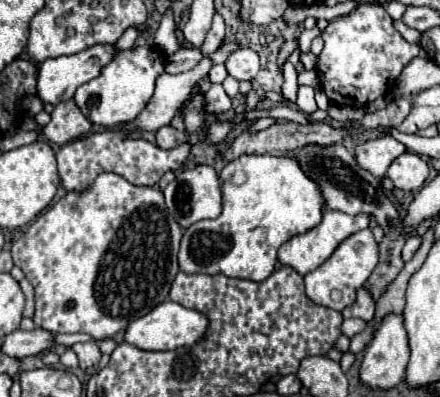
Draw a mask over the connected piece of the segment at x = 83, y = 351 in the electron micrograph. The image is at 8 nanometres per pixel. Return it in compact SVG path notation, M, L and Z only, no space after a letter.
M94 341L76 343L76 345L72 345L72 349L80 359L80 369L88 369L92 365L98 365L98 361L102 357L102 353L100 353L100 349L98 349L98 345Z

